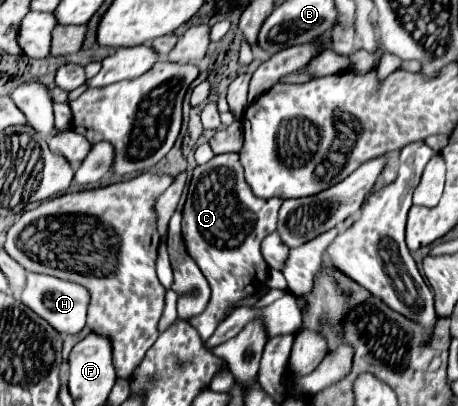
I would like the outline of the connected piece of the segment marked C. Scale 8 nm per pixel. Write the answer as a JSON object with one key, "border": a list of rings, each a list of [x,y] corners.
{"border":[[[236,152],[218,154],[210,162],[194,168],[182,210],[182,236],[188,254],[212,288],[208,310],[188,320],[200,332],[202,340],[212,336],[230,306],[266,290],[268,266],[260,254],[260,244],[276,230],[278,210],[280,202],[268,202],[252,194],[252,188],[248,188],[244,180],[244,168]]]}

